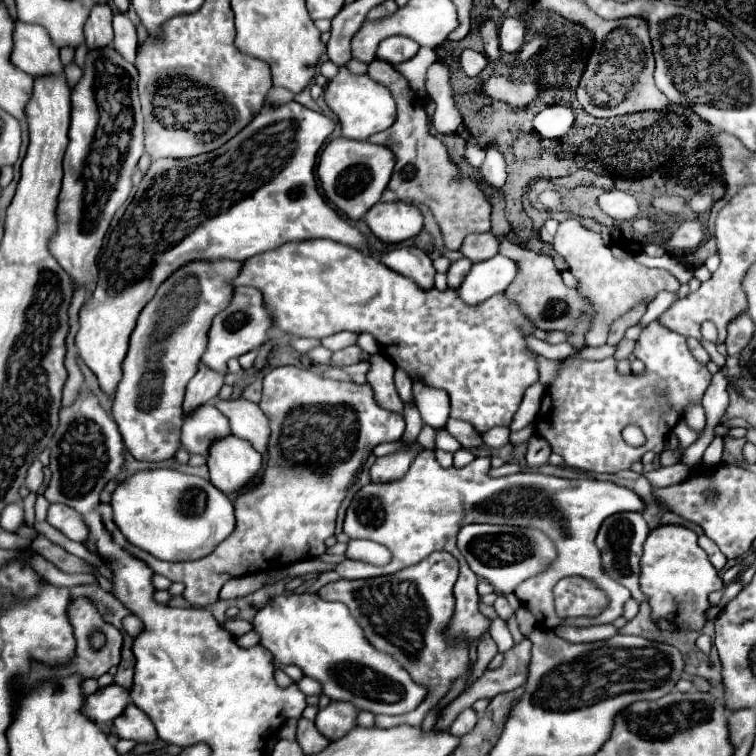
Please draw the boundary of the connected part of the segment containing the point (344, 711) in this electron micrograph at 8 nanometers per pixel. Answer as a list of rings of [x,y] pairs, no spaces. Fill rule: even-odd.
[[[331,701],[325,709],[319,709],[315,727],[329,741],[337,741],[357,727],[357,713],[359,711],[355,705],[349,705],[345,701]]]

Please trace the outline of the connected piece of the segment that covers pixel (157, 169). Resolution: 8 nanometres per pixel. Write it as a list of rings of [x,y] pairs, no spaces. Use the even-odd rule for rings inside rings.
[[[289,101],[285,105],[267,103],[241,133],[217,151],[189,159],[157,159],[151,163],[147,175],[137,187],[133,203],[129,203],[125,215],[109,235],[107,247],[101,255],[97,289],[79,311],[81,329],[75,337],[75,345],[85,365],[97,375],[99,387],[105,393],[115,393],[121,379],[121,363],[127,353],[129,335],[135,329],[141,309],[155,295],[157,287],[181,265],[187,265],[189,261],[213,259],[245,261],[287,241],[315,237],[333,239],[337,243],[367,251],[365,237],[349,225],[349,221],[341,219],[317,191],[317,181],[313,175],[315,157],[333,129],[335,123],[329,117],[311,111],[297,101]]]

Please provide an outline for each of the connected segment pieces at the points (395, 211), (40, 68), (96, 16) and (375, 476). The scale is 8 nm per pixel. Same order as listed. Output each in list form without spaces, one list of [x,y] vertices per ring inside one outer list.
[[[395,201],[373,205],[365,215],[365,223],[381,243],[391,245],[415,237],[423,227],[423,217],[413,205]]]
[[[15,21],[11,61],[33,77],[63,71],[59,49],[49,41],[49,33],[41,25],[25,25],[23,21]]]
[[[97,3],[91,9],[89,19],[85,21],[85,43],[89,49],[95,47],[105,47],[113,41],[113,27],[111,27],[111,19],[113,19],[113,9],[105,3]]]
[[[412,442],[403,443],[408,445],[408,448],[399,450],[393,455],[385,455],[385,457],[375,459],[375,463],[369,469],[371,481],[385,483],[385,481],[395,481],[405,475],[405,471],[409,469],[409,463],[417,455],[417,450],[411,448]]]

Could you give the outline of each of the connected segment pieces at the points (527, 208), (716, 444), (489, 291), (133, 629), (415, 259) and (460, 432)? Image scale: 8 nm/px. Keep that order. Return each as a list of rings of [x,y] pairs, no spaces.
[[[525,200],[524,203],[524,211],[527,213],[527,215],[531,218],[533,222],[533,231],[535,233],[538,233],[541,227],[544,225],[545,221],[552,218],[558,218],[555,214],[551,214],[547,211],[540,211],[535,208],[533,208],[528,200]]]
[[[715,437],[711,441],[711,445],[705,449],[705,455],[703,455],[703,463],[707,467],[717,467],[721,463],[721,451],[723,451],[723,437]]]
[[[495,255],[471,267],[465,281],[457,287],[457,295],[465,305],[483,303],[489,297],[503,293],[507,285],[515,279],[515,275],[517,275],[515,261],[503,255]]]
[[[131,614],[122,619],[122,627],[127,634],[134,638],[143,630],[143,623]]]
[[[401,247],[401,249],[393,249],[393,251],[385,253],[381,257],[381,261],[389,269],[415,281],[421,289],[425,289],[425,291],[433,289],[435,267],[425,251],[421,251],[417,247]]]
[[[449,417],[445,429],[447,429],[447,431],[461,443],[461,447],[465,447],[465,449],[473,449],[473,447],[481,447],[481,445],[483,445],[481,433],[477,433],[477,431],[473,429],[473,425],[469,425],[467,421],[457,421],[457,419]]]

